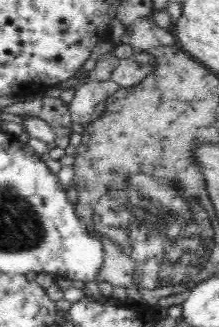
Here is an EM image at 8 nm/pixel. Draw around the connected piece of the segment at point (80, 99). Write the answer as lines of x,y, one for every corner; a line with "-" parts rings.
111,79
102,81
89,80
87,83
83,83
77,87
75,97
68,105
72,122
85,125
91,120
95,108
119,89
119,84
113,82

